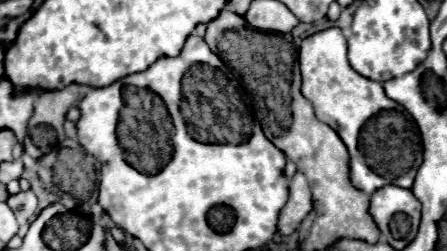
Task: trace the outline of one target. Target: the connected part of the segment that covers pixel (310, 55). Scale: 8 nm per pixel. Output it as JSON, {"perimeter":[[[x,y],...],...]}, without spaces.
{"perimeter":[[[328,27],[306,37],[300,45],[302,95],[312,103],[316,117],[330,125],[350,153],[350,183],[372,195],[384,185],[412,187],[422,163],[422,141],[416,129],[408,129],[408,113],[402,105],[386,97],[382,83],[358,75],[346,57],[346,37],[342,29]]]}

